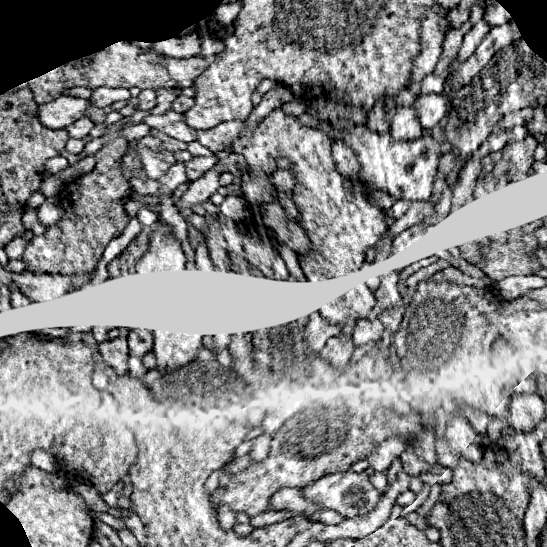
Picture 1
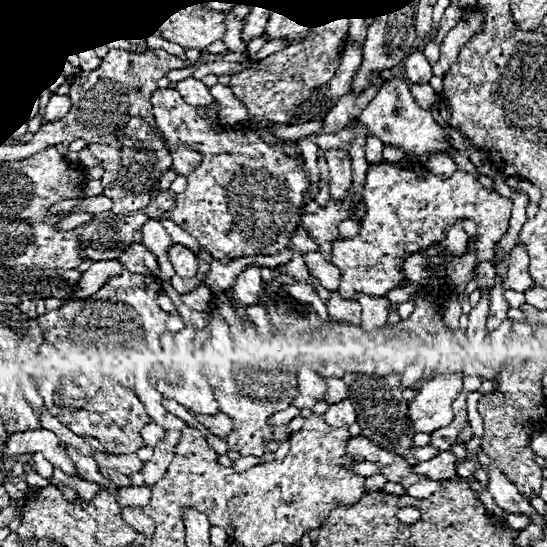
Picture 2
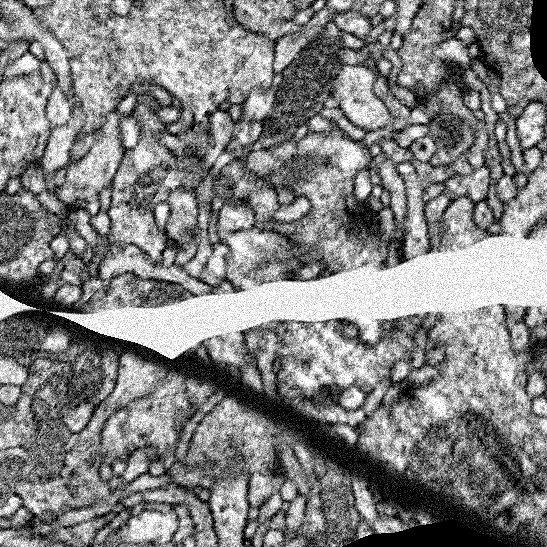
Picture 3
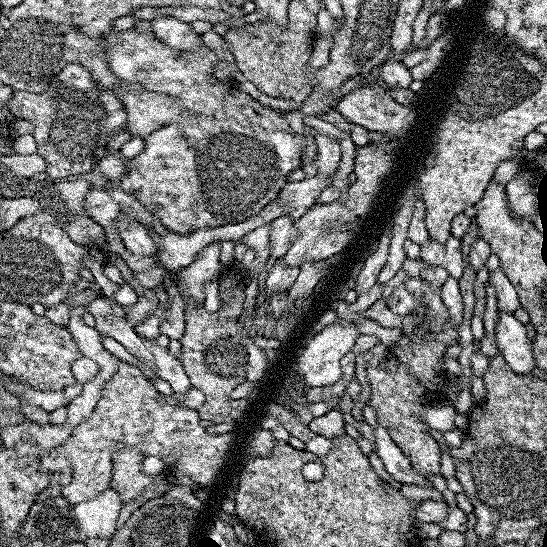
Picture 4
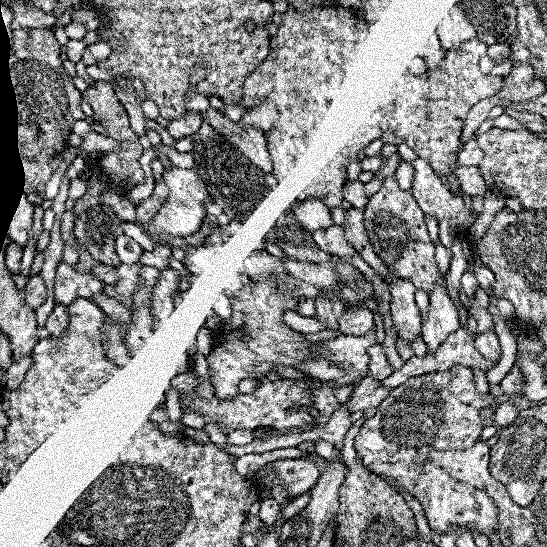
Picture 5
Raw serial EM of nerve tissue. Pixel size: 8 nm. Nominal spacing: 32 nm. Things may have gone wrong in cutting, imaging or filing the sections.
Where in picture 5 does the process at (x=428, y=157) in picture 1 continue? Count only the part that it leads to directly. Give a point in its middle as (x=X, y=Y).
(x=300, y=474)

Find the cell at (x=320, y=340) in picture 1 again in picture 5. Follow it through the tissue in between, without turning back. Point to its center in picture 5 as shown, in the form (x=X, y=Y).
(x=328, y=308)

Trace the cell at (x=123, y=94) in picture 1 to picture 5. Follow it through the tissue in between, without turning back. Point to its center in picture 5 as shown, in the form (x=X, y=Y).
(x=14, y=253)

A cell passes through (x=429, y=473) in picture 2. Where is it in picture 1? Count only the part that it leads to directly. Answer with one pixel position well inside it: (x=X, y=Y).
(x=114, y=352)

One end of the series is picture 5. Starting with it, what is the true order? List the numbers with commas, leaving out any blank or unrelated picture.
5, 3, 4, 2, 1

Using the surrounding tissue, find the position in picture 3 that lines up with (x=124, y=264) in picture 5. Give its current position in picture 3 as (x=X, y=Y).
(x=426, y=162)

